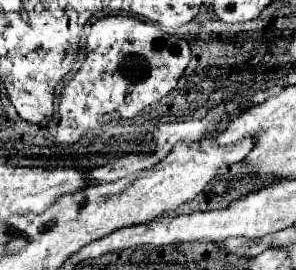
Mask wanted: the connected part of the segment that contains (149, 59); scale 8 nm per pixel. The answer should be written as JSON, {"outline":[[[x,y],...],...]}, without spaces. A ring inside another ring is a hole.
{"outline":[[[133,16],[99,18],[89,28],[81,70],[59,94],[59,112],[55,126],[49,128],[49,140],[55,144],[73,144],[109,112],[117,112],[121,118],[133,118],[177,86],[189,60],[189,42],[175,30]]]}

